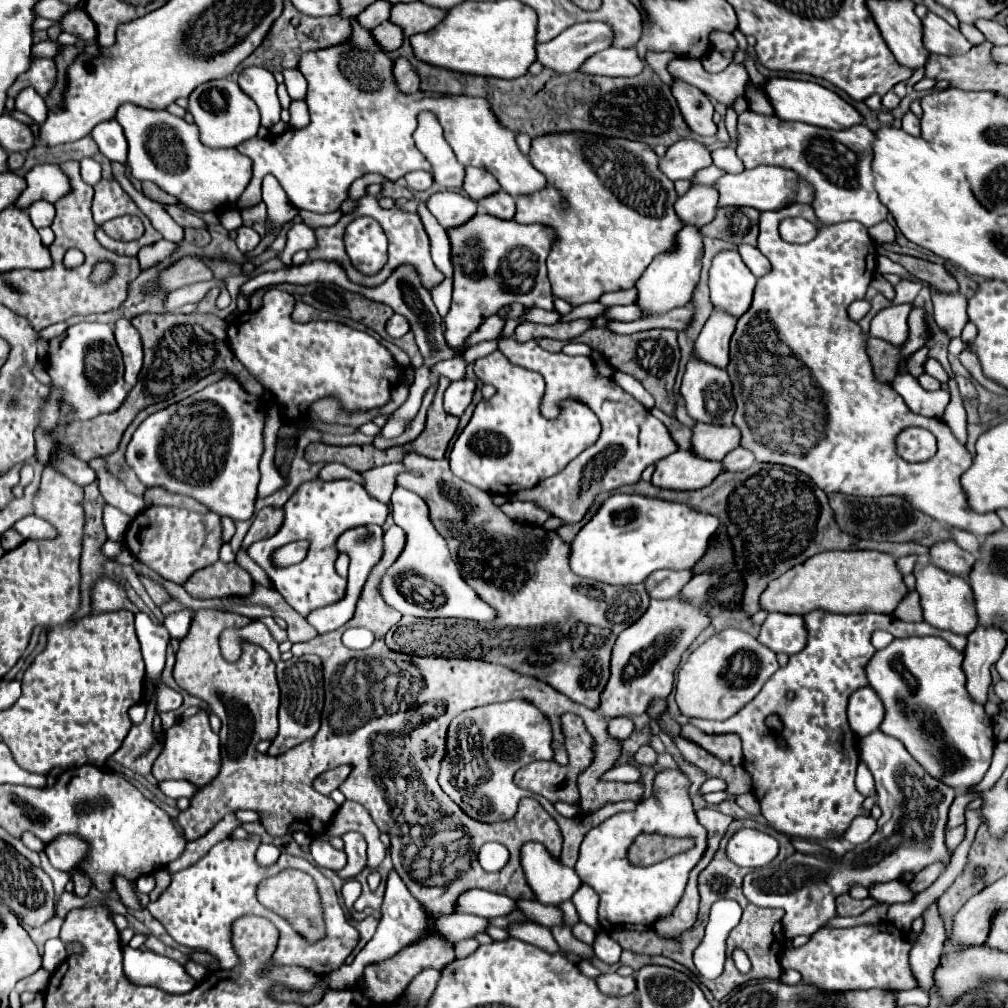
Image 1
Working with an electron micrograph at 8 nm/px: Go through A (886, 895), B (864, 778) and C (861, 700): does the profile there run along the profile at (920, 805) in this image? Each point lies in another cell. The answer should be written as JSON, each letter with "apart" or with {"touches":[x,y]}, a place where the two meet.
{"A":{"touches":[885,882]},"B":{"touches":[872,775]},"C":{"touches":[869,733]}}

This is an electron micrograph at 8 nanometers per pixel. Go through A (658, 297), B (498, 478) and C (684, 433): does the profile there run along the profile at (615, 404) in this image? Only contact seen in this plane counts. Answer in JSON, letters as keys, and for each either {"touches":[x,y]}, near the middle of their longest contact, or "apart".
{"A":"apart","B":{"touches":[560,403]},"C":{"touches":[666,427]}}

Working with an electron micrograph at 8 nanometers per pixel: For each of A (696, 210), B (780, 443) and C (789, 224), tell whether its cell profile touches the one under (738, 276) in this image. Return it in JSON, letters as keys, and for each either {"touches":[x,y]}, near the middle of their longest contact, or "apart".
{"A":"apart","B":{"touches":[751,300]},"C":"apart"}

